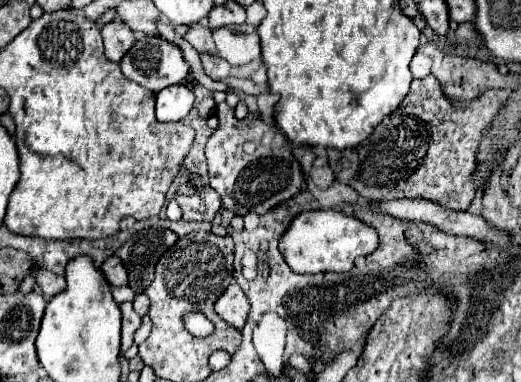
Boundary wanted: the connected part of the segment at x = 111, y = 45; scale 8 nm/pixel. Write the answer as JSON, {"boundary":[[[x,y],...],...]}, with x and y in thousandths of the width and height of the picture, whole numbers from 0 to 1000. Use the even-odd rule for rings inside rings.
{"boundary":[[[228,52],[205,58],[194,73],[198,89],[198,110],[202,110],[202,147],[217,162],[228,162],[259,115],[259,94],[251,84],[251,73]]]}

